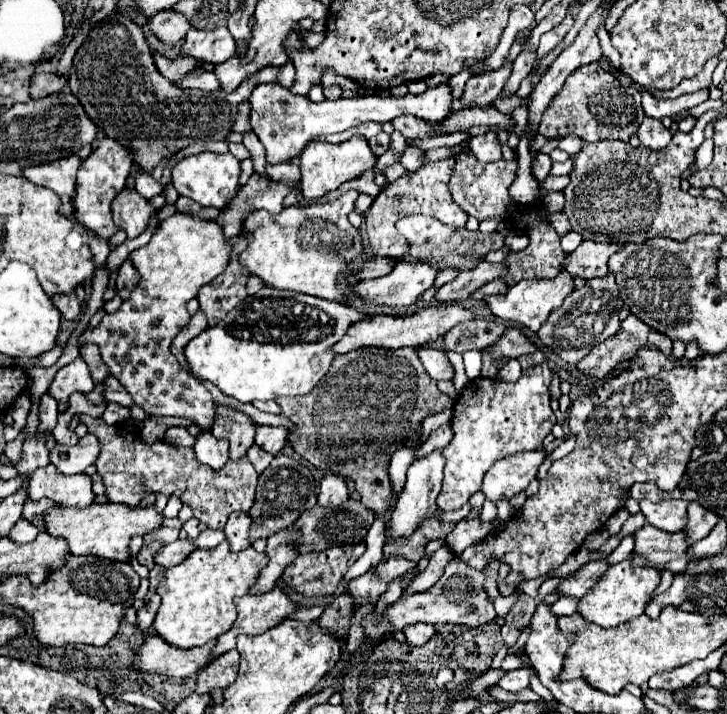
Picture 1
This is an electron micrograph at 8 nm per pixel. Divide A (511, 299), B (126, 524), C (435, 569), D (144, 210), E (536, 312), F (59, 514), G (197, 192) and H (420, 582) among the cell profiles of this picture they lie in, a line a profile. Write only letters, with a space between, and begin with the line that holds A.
A E
B F
C H
D
G

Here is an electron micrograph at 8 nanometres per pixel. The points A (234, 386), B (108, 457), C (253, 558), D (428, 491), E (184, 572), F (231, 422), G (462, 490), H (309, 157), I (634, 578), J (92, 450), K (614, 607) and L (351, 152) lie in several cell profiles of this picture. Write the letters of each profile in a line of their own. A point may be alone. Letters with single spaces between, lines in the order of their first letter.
A
B
C E
D
F
G
H L
I K
J

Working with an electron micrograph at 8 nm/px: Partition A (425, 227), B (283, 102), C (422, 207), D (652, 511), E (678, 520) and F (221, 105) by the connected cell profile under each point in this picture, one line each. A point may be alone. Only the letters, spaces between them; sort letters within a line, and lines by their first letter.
A
B
C
D E
F

